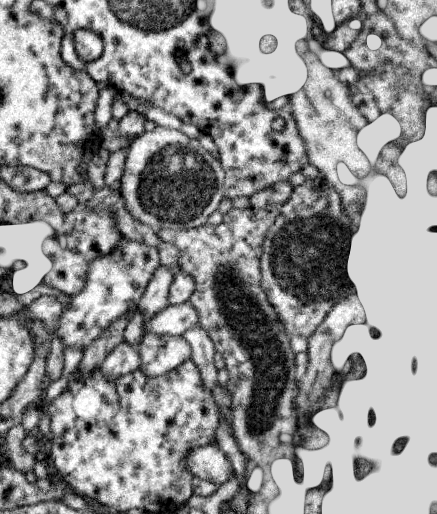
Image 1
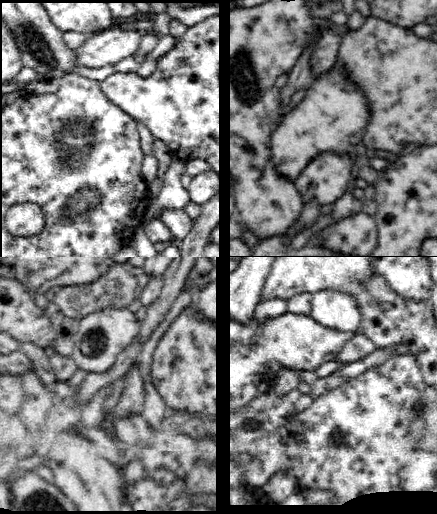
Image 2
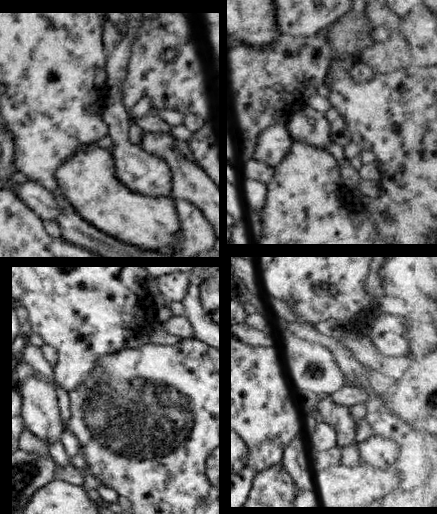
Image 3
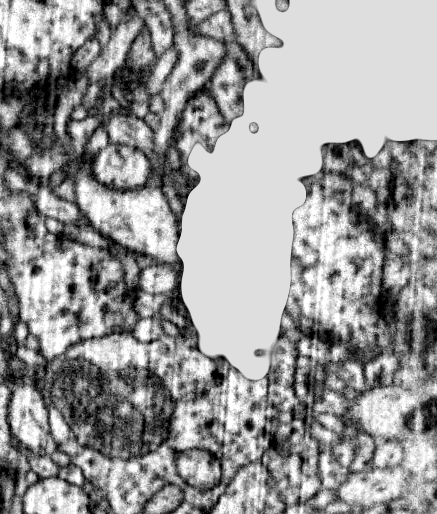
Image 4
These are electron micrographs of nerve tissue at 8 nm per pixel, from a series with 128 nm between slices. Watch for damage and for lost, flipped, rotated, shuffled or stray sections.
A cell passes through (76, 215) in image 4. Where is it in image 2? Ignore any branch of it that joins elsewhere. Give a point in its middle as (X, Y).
(323, 56)

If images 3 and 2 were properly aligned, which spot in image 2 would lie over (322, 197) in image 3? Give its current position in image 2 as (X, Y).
(272, 358)

